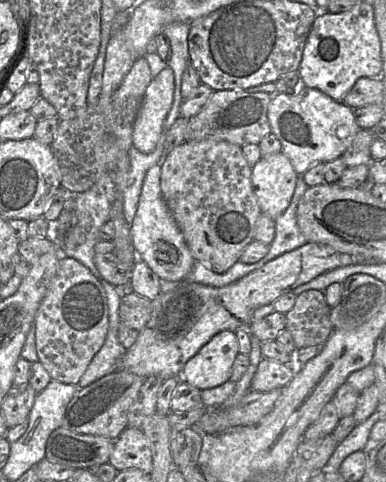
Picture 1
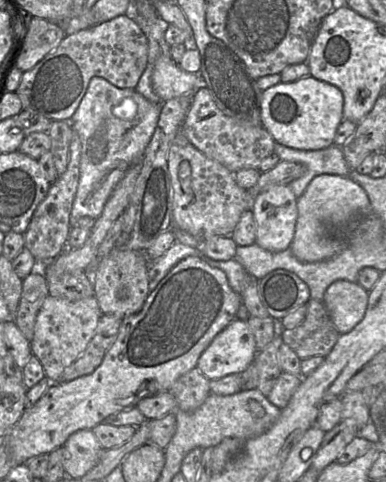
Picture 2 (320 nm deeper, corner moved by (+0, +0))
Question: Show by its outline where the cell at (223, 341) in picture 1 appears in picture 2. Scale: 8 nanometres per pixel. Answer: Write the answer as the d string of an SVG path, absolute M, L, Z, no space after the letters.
M236 318L214 337L196 367L209 380L219 380L244 372L256 355L253 333L245 320Z

